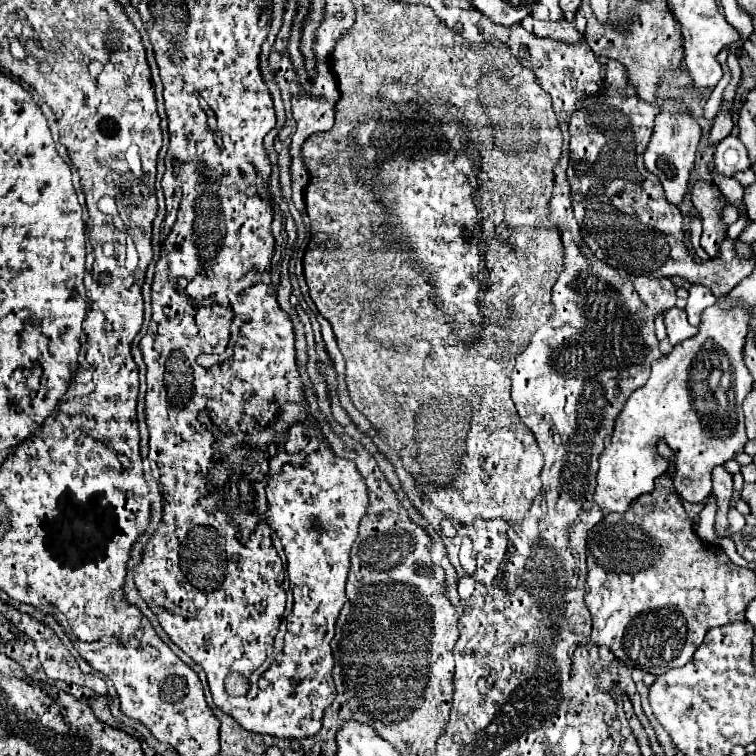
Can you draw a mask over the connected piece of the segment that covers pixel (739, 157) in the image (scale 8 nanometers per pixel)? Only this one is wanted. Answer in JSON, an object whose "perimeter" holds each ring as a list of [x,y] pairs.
{"perimeter":[[[728,135],[722,139],[714,151],[714,173],[722,177],[734,177],[736,171],[746,171],[750,167],[746,147],[738,137]]]}

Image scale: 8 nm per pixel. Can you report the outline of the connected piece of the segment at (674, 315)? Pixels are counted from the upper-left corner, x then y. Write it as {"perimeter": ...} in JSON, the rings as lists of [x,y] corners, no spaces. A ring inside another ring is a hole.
{"perimeter":[[[672,307],[664,313],[664,323],[666,323],[666,331],[668,331],[668,339],[672,345],[682,343],[684,339],[690,339],[698,333],[698,327],[690,325],[686,319],[686,311]]]}

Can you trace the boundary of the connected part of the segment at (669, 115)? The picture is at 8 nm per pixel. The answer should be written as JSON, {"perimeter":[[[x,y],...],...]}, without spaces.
{"perimeter":[[[664,103],[660,107],[660,113],[656,117],[654,135],[644,153],[644,163],[646,163],[646,169],[652,171],[660,179],[666,199],[674,205],[680,205],[684,201],[684,195],[688,193],[700,135],[702,135],[700,125],[684,109],[680,109],[678,105],[672,105],[672,103]]]}

